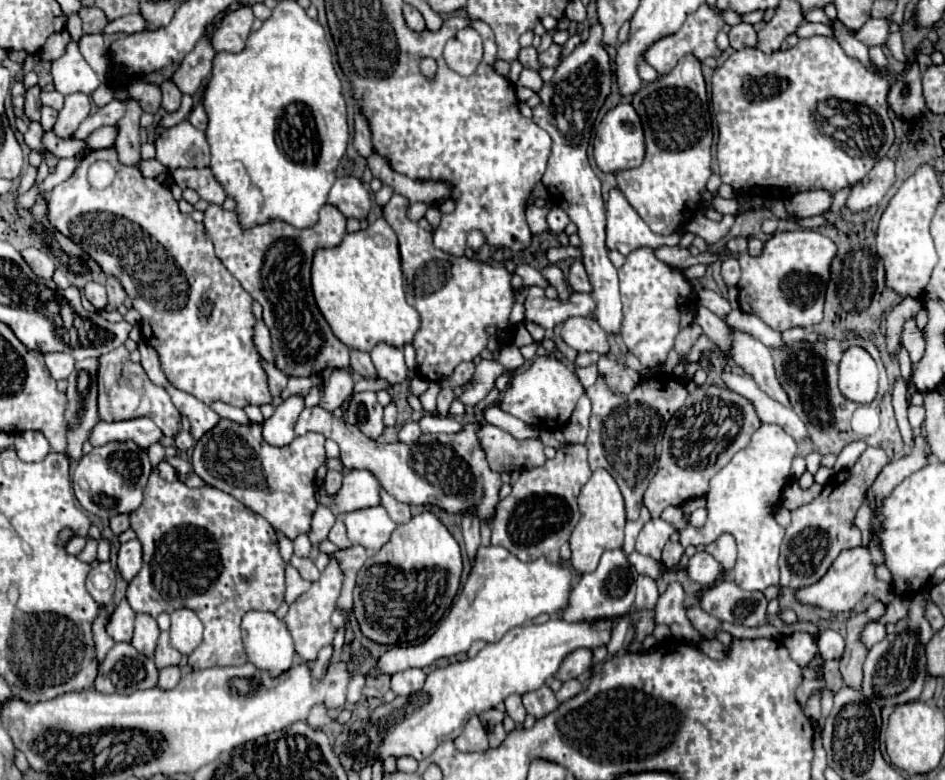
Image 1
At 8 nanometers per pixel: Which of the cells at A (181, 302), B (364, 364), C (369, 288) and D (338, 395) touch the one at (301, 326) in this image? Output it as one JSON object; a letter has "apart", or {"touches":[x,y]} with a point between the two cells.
{"A":{"touches":[223,264]},"B":{"touches":[349,360]},"C":{"touches":[316,301]},"D":{"touches":[341,367]}}

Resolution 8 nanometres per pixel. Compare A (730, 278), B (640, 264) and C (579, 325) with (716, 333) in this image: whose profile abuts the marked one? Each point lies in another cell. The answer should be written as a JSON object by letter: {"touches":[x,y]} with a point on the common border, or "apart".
{"A":"apart","B":{"touches":[695,313]},"C":"apart"}

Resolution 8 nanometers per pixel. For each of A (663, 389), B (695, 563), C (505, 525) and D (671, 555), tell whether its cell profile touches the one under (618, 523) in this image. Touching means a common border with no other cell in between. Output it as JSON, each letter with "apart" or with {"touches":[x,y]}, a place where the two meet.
{"A":{"touches":[618,488]},"B":"apart","C":{"touches":[578,505]},"D":"apart"}

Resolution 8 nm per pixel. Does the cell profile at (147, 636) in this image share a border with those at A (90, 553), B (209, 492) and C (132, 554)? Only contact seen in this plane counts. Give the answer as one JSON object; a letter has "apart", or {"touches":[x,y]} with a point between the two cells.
{"A":"apart","B":{"touches":[147,613]},"C":"apart"}

